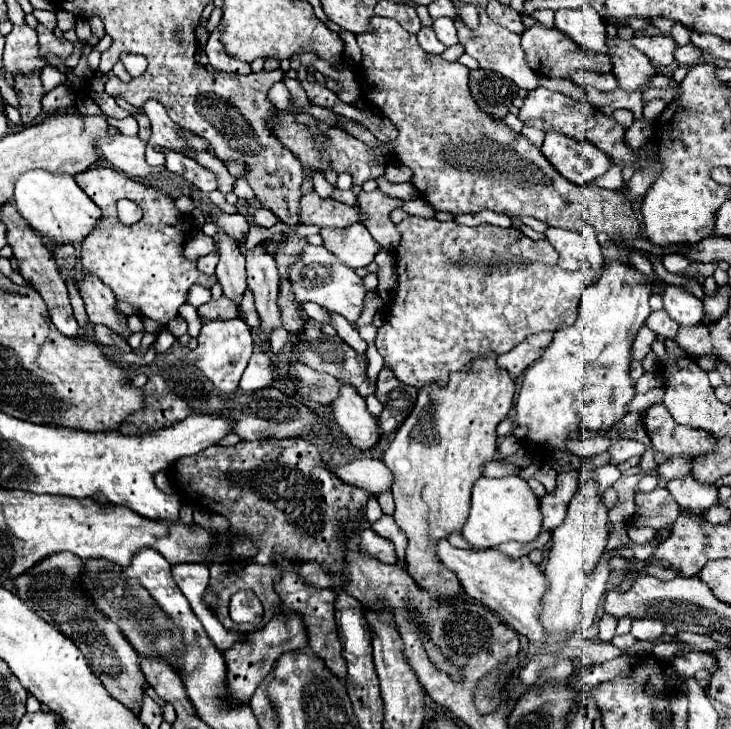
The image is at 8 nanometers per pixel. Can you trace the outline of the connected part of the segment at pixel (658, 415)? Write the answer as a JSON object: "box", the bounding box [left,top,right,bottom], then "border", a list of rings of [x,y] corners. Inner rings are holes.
{"box":[644,405,714,457],"border":[[[654,405],[644,415],[644,427],[656,451],[666,457],[704,455],[714,449],[714,437],[704,429],[692,429],[674,421],[666,405]]]}

